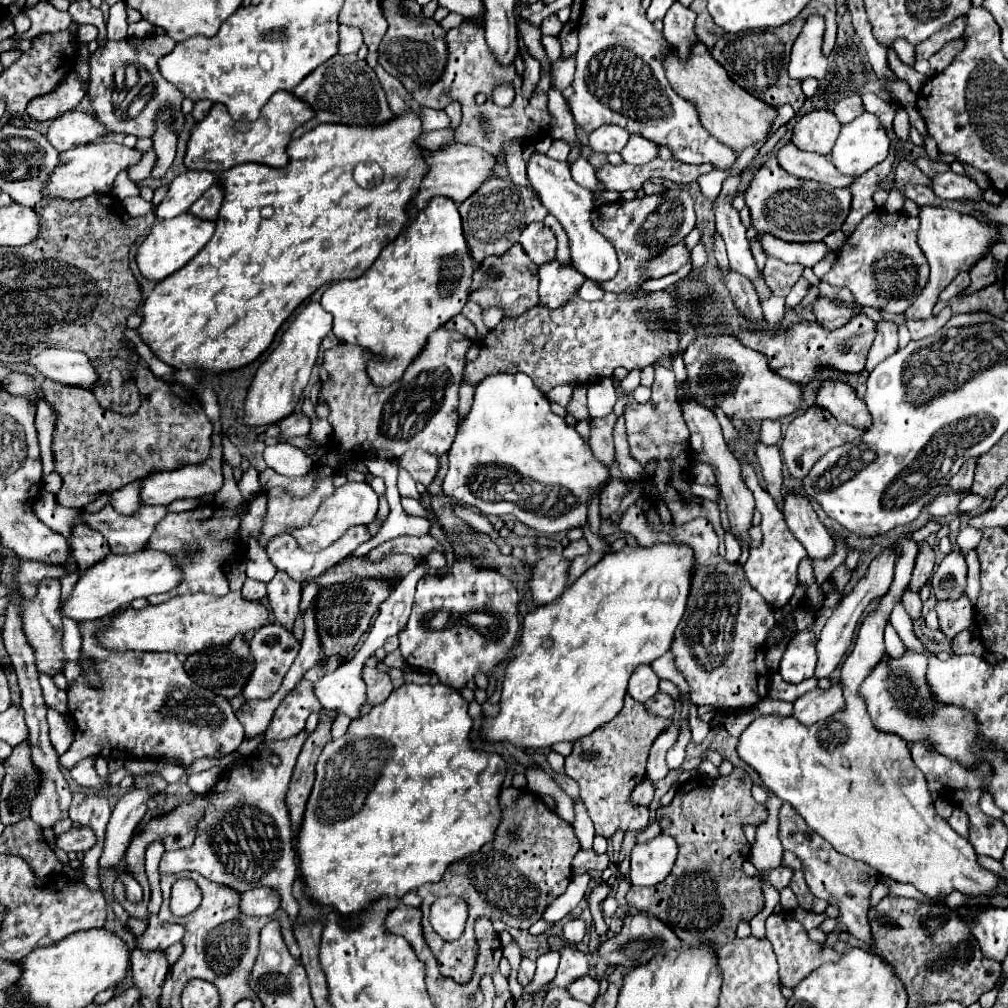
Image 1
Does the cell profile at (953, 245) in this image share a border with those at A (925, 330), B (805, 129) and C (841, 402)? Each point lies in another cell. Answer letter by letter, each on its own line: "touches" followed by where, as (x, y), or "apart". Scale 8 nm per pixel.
A: touches (918, 320)
B: apart
C: apart

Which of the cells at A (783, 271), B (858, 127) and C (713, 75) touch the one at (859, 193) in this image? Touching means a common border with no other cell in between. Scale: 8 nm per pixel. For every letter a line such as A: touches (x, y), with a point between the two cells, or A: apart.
A: apart
B: touches (879, 162)
C: apart

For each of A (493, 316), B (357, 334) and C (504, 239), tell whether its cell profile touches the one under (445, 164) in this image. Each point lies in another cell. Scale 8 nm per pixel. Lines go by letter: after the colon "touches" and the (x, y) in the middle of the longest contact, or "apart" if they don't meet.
A: apart
B: touches (439, 196)
C: touches (477, 190)

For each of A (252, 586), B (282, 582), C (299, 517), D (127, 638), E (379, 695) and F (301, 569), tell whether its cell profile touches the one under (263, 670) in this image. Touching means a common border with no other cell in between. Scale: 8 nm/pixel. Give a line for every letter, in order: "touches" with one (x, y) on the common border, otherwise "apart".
A: apart
B: touches (284, 626)
C: apart
D: touches (264, 625)
E: apart
F: apart

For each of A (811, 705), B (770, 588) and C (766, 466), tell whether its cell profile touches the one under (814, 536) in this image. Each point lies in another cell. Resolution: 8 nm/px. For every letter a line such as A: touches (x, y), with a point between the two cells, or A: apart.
A: apart
B: touches (792, 533)
C: touches (782, 499)

